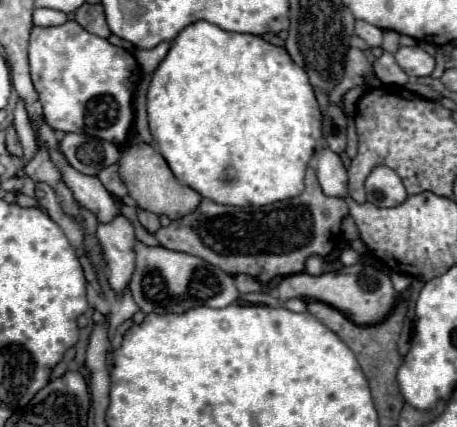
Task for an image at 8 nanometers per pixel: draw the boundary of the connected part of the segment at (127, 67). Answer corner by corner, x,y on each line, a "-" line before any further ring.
70,20
60,26
34,26
30,36
30,76
42,102
44,118
54,130
78,132
124,146
132,128
132,94
140,68
132,52
86,32

